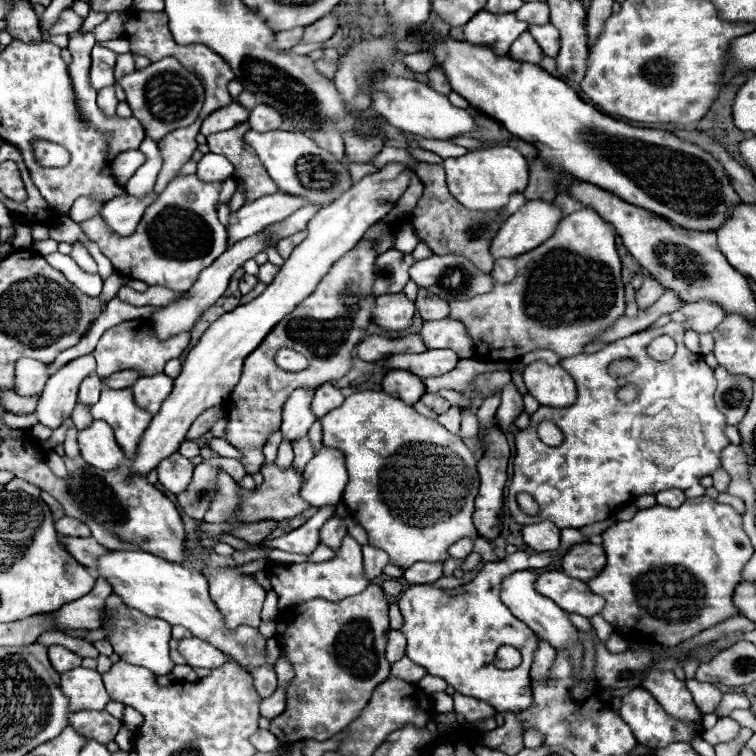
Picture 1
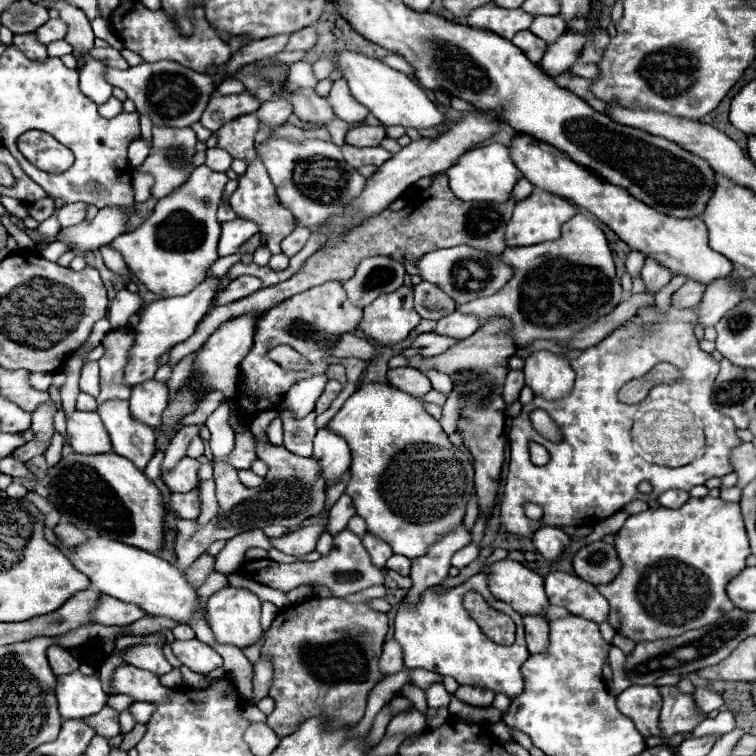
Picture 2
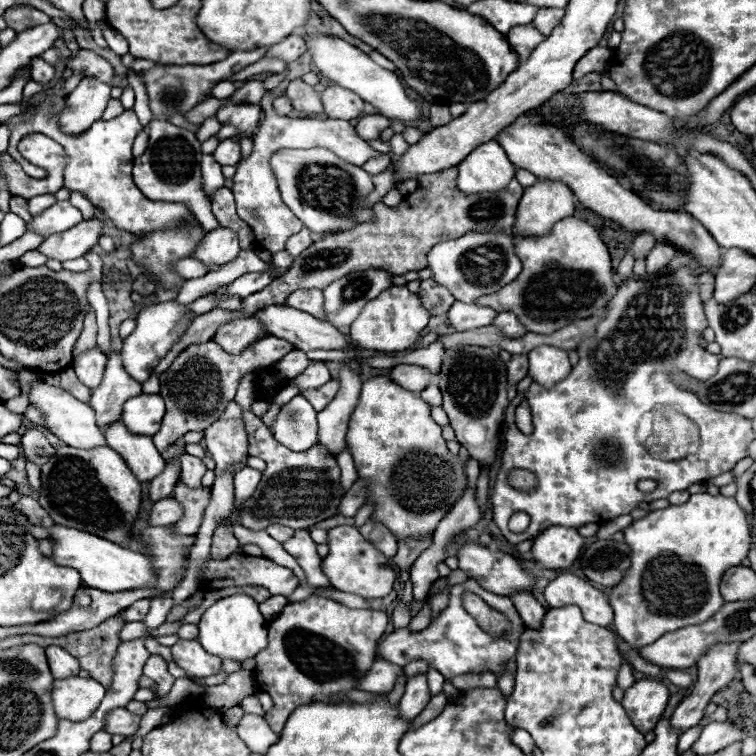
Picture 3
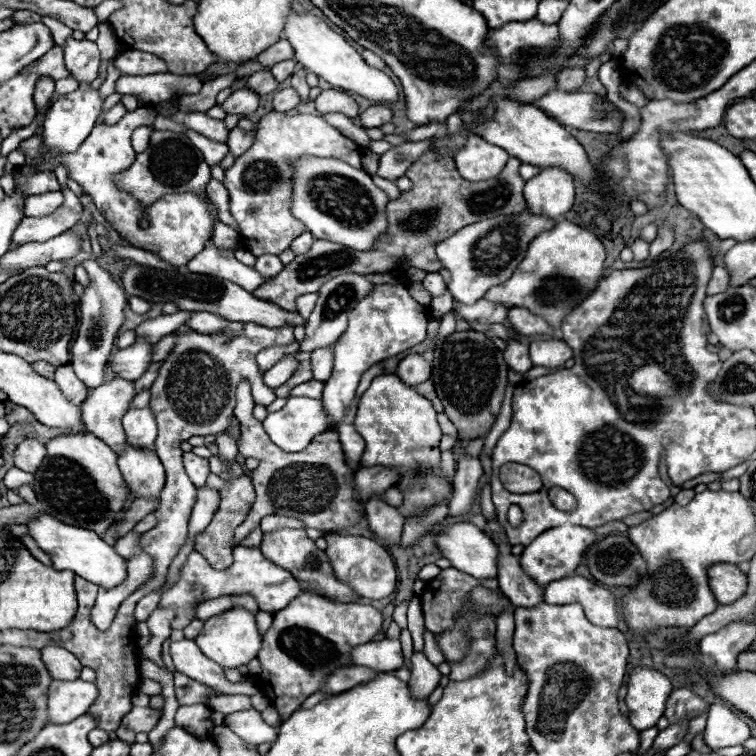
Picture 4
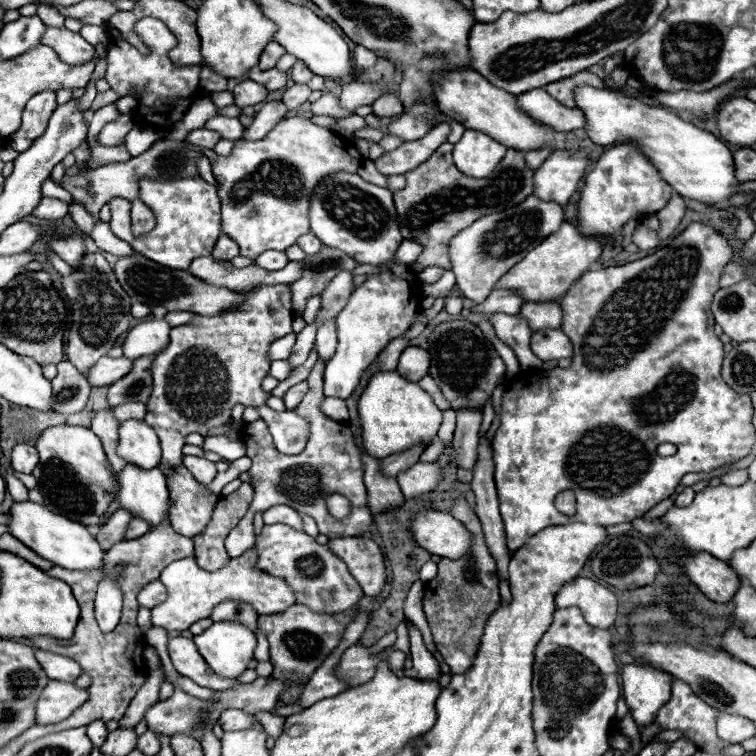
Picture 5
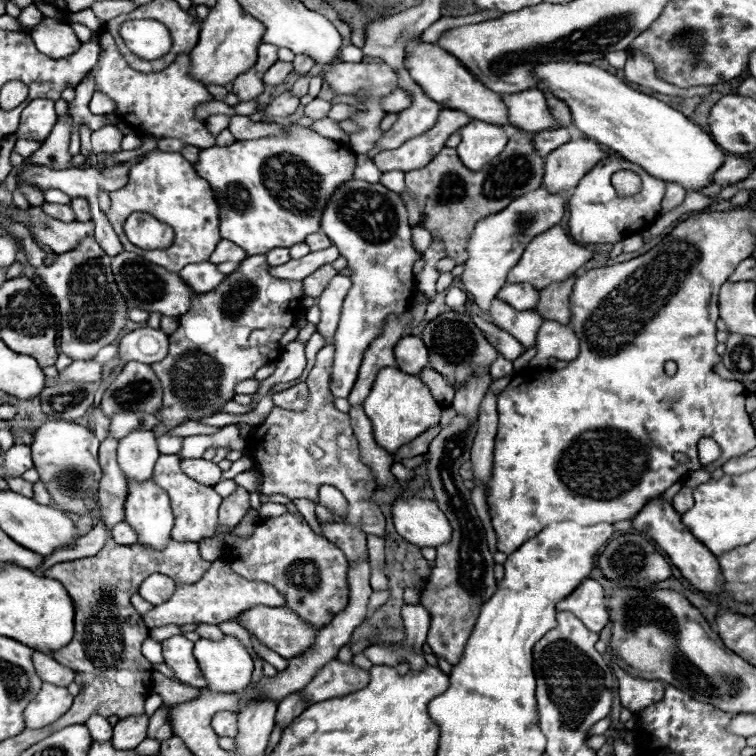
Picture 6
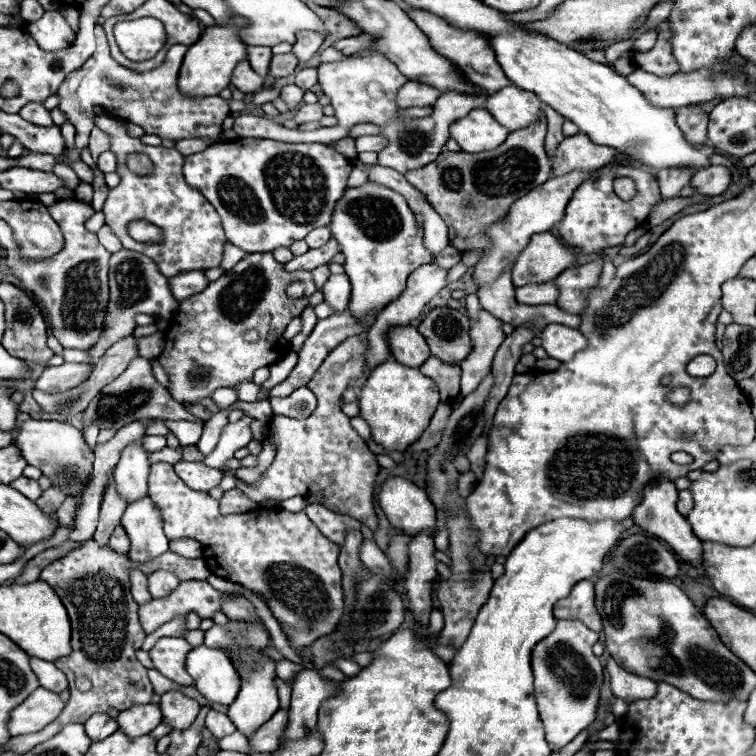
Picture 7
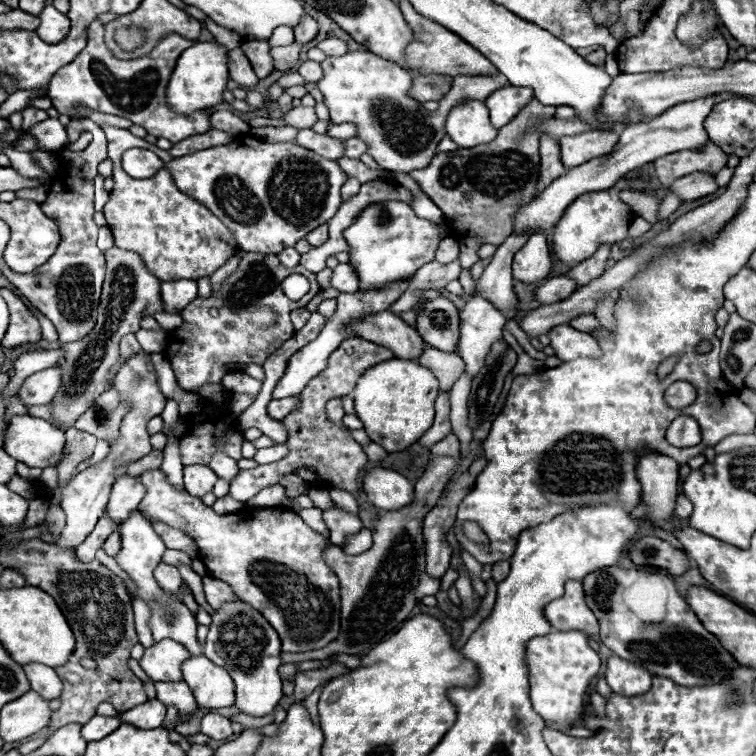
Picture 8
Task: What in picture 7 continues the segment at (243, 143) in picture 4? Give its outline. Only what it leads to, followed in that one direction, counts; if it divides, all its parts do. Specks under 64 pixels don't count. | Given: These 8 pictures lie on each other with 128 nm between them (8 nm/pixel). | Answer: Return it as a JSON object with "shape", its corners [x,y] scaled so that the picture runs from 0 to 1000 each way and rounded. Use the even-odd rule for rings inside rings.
{"shape":[[[389,111],[376,114],[376,116],[373,116],[373,124],[370,124],[370,130],[381,138],[381,143],[384,143],[384,146],[394,140],[394,135],[399,132],[399,127],[402,127],[402,119],[397,119],[397,116],[394,116],[394,114],[389,114]]]}

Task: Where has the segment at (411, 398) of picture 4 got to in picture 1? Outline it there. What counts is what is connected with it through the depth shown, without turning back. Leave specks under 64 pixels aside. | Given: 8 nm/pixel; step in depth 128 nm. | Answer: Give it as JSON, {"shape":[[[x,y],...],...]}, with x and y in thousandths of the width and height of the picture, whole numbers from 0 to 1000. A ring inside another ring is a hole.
{"shape":[[[481,516],[481,519],[471,519],[471,521],[460,524],[452,537],[437,542],[431,550],[426,550],[423,558],[426,558],[426,569],[429,569],[426,585],[429,585],[431,590],[450,593],[450,595],[455,598],[455,603],[458,603],[460,640],[458,640],[458,648],[455,648],[452,661],[455,661],[458,669],[463,672],[463,675],[460,675],[460,683],[466,683],[468,688],[474,688],[474,690],[481,696],[481,701],[487,704],[487,720],[492,720],[492,722],[513,730],[516,746],[540,751],[540,749],[545,749],[548,743],[587,743],[587,741],[595,738],[593,725],[595,725],[601,717],[606,717],[608,712],[616,712],[616,709],[622,709],[622,712],[630,712],[630,709],[632,709],[632,706],[630,706],[630,698],[627,698],[627,693],[624,693],[627,659],[630,659],[630,653],[632,653],[630,606],[627,606],[624,598],[616,593],[616,587],[614,587],[606,577],[595,574],[585,561],[579,561],[577,556],[569,556],[569,553],[553,548],[553,545],[548,542],[548,537],[542,537],[542,534],[526,529],[526,526],[521,526],[521,524],[511,521],[511,519],[495,519],[495,516]]]}

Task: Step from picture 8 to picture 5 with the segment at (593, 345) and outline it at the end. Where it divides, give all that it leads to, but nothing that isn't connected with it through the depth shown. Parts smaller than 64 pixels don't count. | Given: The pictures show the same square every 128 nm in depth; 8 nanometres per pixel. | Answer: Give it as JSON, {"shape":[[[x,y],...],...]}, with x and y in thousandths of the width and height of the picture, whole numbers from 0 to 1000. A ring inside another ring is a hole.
{"shape":[[[714,437],[714,442],[704,442],[704,466],[714,476],[741,476],[741,474],[757,474],[757,452],[743,437]]]}

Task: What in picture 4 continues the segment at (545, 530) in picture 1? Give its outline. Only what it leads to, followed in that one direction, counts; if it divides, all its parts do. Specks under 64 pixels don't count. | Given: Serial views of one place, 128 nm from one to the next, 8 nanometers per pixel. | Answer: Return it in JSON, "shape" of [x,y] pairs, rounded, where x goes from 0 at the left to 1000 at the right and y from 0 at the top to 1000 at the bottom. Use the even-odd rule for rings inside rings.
{"shape":[[[749,693],[749,696],[728,698],[722,704],[717,704],[712,712],[706,712],[693,725],[693,730],[688,733],[688,749],[717,778],[725,770],[733,770],[733,767],[754,762],[762,754],[762,749],[767,746],[772,730],[788,717],[788,712],[791,709],[786,706],[786,701],[783,698],[772,698],[772,696]]]}

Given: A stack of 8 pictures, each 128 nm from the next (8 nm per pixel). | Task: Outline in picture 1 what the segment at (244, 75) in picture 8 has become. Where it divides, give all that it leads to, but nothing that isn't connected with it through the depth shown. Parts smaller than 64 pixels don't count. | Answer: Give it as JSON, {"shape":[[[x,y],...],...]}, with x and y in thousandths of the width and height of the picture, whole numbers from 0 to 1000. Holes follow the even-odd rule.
{"shape":[[[320,161],[304,172],[275,180],[278,201],[299,206],[312,220],[312,235],[320,235],[325,265],[333,267],[349,257],[362,257],[368,249],[357,238],[347,214],[341,212],[333,193],[323,188],[323,177],[331,172],[328,161]]]}

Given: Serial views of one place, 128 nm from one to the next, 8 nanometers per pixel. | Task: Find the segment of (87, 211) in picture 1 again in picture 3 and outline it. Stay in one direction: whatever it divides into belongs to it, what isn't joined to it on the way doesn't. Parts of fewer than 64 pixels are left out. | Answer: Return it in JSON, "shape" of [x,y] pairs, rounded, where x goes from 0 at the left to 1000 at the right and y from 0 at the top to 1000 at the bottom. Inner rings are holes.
{"shape":[[[82,265],[66,272],[63,278],[58,278],[58,283],[50,283],[40,294],[34,294],[34,304],[56,312],[69,312],[69,310],[93,304],[108,291],[111,291],[108,280],[101,272],[95,272],[90,265]]]}

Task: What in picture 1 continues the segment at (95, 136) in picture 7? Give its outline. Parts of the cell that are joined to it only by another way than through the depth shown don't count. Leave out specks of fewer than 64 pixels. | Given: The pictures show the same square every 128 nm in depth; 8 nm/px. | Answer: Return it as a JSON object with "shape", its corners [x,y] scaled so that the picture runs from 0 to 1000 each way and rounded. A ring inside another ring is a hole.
{"shape":[[[151,114],[135,116],[135,119],[130,122],[130,140],[132,140],[132,146],[135,146],[140,153],[151,153],[151,151],[153,151],[156,132],[153,132],[153,124],[151,124]]]}

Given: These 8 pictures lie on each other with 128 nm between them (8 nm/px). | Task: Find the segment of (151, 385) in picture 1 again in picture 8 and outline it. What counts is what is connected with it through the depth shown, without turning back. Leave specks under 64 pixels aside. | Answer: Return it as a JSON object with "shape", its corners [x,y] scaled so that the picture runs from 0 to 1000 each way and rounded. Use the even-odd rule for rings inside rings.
{"shape":[[[161,627],[148,643],[146,664],[138,680],[143,680],[153,693],[159,693],[164,690],[164,685],[169,685],[169,680],[175,680],[175,675],[183,675],[183,667],[190,653],[190,643],[183,638],[183,632]]]}

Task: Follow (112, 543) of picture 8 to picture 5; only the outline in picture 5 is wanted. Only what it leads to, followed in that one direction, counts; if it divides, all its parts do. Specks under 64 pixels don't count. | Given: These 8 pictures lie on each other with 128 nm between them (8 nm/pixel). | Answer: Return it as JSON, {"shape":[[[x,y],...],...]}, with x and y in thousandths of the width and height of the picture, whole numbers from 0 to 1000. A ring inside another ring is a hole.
{"shape":[[[177,685],[172,693],[169,693],[169,698],[167,698],[167,714],[177,714],[177,712],[185,712],[188,706],[193,706],[198,698],[196,698],[196,693],[190,690],[190,688],[183,688],[183,685]]]}

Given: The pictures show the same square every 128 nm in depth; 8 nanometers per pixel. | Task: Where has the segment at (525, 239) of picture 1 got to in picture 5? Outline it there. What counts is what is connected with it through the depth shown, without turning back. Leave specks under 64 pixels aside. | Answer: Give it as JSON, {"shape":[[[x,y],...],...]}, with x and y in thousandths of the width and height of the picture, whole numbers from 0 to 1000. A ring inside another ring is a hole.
{"shape":[[[735,198],[706,230],[706,259],[749,272],[778,220],[780,212],[772,198]]]}

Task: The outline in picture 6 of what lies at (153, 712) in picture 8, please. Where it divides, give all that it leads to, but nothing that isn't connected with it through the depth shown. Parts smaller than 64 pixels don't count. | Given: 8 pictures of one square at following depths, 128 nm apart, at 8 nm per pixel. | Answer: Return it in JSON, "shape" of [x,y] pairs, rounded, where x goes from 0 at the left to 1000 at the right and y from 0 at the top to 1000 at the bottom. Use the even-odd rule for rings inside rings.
{"shape":[[[188,942],[156,952],[156,958],[151,960],[148,984],[156,992],[175,992],[193,976],[193,971],[196,971],[196,944]]]}

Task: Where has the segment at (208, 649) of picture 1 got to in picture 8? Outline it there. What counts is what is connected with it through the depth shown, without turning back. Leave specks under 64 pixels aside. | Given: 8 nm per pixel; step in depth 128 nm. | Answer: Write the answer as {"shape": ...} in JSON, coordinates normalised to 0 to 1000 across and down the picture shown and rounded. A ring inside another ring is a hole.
{"shape":[[[220,844],[193,857],[190,868],[185,870],[185,881],[204,902],[233,902],[241,899],[238,876],[243,876],[249,865],[251,862],[241,852]]]}

